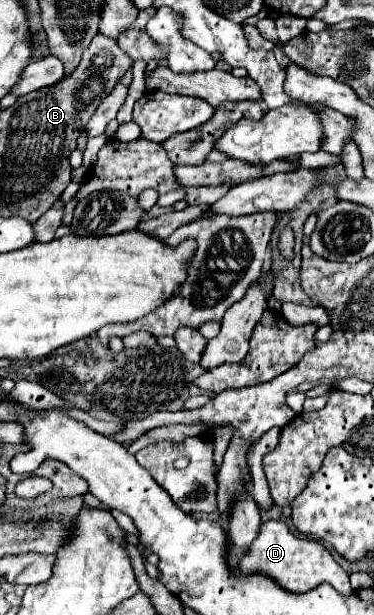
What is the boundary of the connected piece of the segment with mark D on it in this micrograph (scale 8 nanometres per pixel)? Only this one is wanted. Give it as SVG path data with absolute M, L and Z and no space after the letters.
M265 521L259 527L259 535L249 545L243 557L239 557L241 573L265 573L273 577L283 589L293 593L305 593L321 583L333 585L341 595L349 595L349 573L331 557L331 553L317 541L295 537L283 521Z

